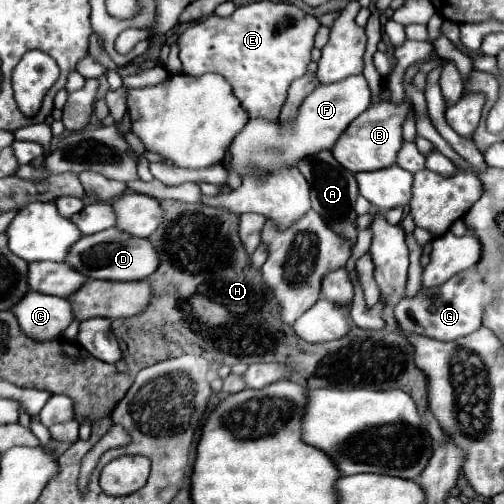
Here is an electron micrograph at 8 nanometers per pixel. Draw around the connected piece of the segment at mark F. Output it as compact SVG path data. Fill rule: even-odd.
M362 74L348 76L344 80L322 84L310 92L300 104L300 112L292 126L282 126L278 122L252 120L232 142L232 168L244 176L248 164L256 164L266 170L280 166L296 166L300 158L316 154L318 150L330 150L336 138L348 128L348 124L360 116L372 104L368 82Z

